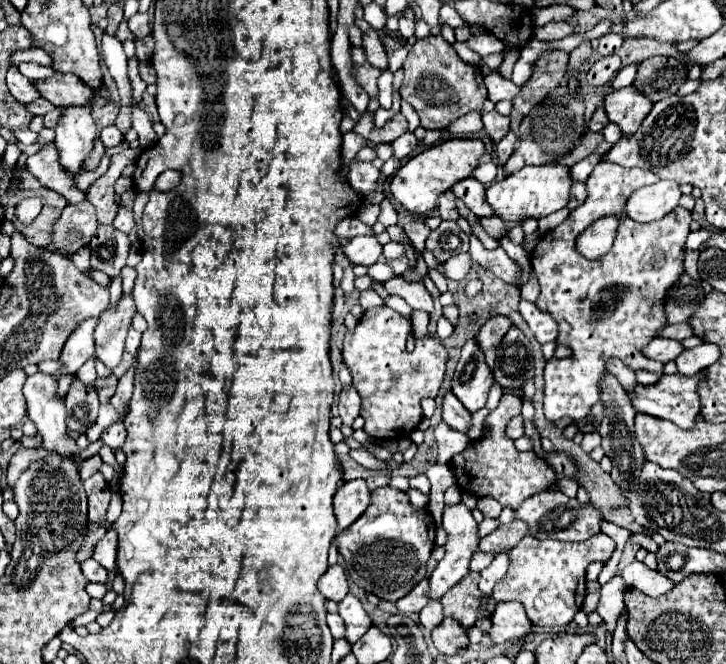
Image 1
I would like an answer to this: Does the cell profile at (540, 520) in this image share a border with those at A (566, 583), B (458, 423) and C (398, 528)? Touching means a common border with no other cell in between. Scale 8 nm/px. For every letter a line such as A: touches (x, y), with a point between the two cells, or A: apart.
A: touches (563, 540)
B: apart
C: apart

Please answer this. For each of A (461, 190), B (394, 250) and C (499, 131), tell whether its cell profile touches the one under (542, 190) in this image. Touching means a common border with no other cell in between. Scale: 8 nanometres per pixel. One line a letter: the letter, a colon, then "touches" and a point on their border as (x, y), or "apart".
A: touches (488, 202)
B: apart
C: apart

